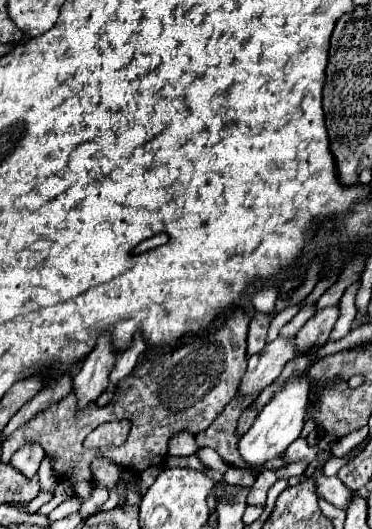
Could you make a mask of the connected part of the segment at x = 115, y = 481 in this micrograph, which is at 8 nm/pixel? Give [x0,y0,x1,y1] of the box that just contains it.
[93,459,121,491]

